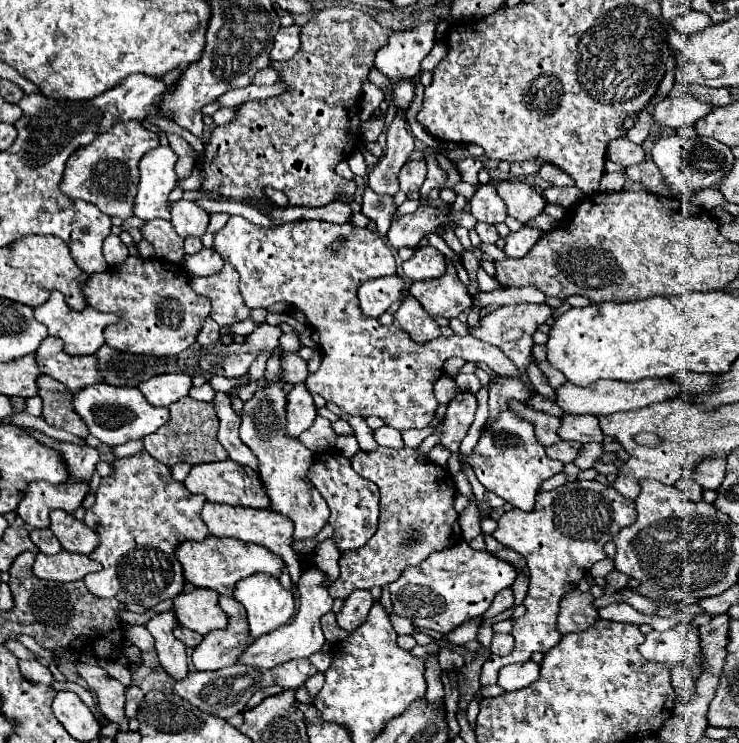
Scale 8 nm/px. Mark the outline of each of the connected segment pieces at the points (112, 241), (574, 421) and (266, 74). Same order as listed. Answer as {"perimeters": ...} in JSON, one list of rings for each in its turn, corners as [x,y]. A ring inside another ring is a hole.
{"perimeters":[[[[110,234],[104,240],[104,258],[108,260],[108,264],[118,266],[126,256],[128,256],[128,248],[122,244],[122,240],[118,236]]],[[[562,416],[562,426],[558,430],[562,440],[576,440],[576,442],[604,442],[604,434],[600,430],[600,422],[596,416]]],[[[268,66],[266,70],[256,72],[256,76],[254,76],[254,80],[252,80],[252,82],[254,82],[256,86],[270,86],[270,84],[274,84],[274,82],[276,82],[276,78],[278,78],[276,74],[278,74],[278,72],[276,72],[272,66]]]]}

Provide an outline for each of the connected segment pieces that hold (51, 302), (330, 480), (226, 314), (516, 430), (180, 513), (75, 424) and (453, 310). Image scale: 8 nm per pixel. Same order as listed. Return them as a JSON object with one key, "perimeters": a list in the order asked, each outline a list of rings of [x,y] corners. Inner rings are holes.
{"perimeters":[[[[54,290],[52,296],[48,298],[48,302],[44,302],[42,306],[38,306],[34,310],[34,316],[38,322],[42,322],[46,328],[48,328],[48,334],[50,336],[58,336],[64,340],[64,350],[72,356],[86,356],[86,354],[96,354],[98,348],[104,344],[104,328],[110,326],[110,324],[116,324],[118,322],[118,316],[114,314],[106,314],[106,312],[100,312],[100,310],[94,310],[90,306],[86,306],[82,312],[76,312],[72,308],[68,308],[64,296]]],[[[330,450],[316,454],[316,460],[310,466],[308,478],[314,484],[314,488],[322,494],[322,498],[328,502],[328,508],[330,508],[328,524],[334,528],[332,542],[336,544],[338,552],[344,554],[364,546],[376,532],[376,524],[378,524],[378,502],[380,502],[378,486],[358,476],[352,470],[352,464],[346,456]]],[[[226,262],[222,272],[214,276],[204,276],[204,278],[192,276],[190,286],[200,296],[208,296],[208,300],[212,302],[210,318],[214,316],[214,320],[220,326],[234,324],[250,316],[250,308],[246,308],[238,290],[238,272],[234,270],[232,264]]],[[[504,410],[486,432],[482,432],[478,444],[474,446],[472,454],[468,456],[468,464],[474,468],[478,480],[482,486],[512,506],[530,512],[534,508],[536,494],[540,490],[540,484],[548,480],[550,476],[562,472],[564,464],[558,460],[550,460],[544,452],[544,446],[534,436],[534,424],[524,420],[514,410]]],[[[144,450],[112,462],[112,474],[102,478],[96,502],[86,510],[84,522],[98,532],[100,544],[90,554],[102,564],[100,572],[84,578],[86,588],[98,598],[116,598],[126,606],[154,608],[166,598],[174,598],[182,590],[184,574],[176,558],[176,548],[184,540],[206,540],[210,536],[200,518],[206,498],[186,490],[184,482],[176,482],[170,468],[154,460]]],[[[40,376],[38,378],[38,386],[40,386],[40,396],[44,400],[44,408],[42,408],[42,418],[56,428],[68,430],[80,438],[88,438],[90,432],[86,428],[86,424],[82,424],[78,412],[74,412],[72,406],[72,392],[68,392],[68,388],[64,384],[60,384],[58,380],[54,380],[52,376]]],[[[446,258],[446,273],[436,280],[412,282],[408,292],[422,304],[430,316],[458,318],[464,310],[472,306],[472,298],[466,286],[458,280],[456,268]]]]}

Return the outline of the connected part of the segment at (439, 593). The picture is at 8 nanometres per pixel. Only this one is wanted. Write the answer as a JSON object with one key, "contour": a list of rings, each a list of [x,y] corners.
{"contour":[[[462,540],[454,548],[446,548],[442,552],[432,554],[420,566],[406,568],[406,572],[402,572],[402,576],[390,584],[390,594],[392,594],[394,612],[398,616],[410,618],[416,628],[426,628],[426,630],[436,630],[436,632],[448,634],[456,626],[460,626],[464,620],[474,618],[474,616],[482,616],[490,608],[494,596],[502,588],[512,586],[514,580],[516,580],[516,568],[514,566],[510,566],[508,562],[504,562],[502,558],[498,558],[486,550],[484,552],[474,550],[474,548],[470,548],[468,542]]]}

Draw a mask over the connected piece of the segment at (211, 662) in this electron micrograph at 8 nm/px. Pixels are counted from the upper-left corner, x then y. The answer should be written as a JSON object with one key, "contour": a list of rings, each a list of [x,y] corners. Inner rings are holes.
{"contour":[[[220,596],[220,606],[230,614],[230,624],[222,632],[208,632],[192,654],[196,670],[220,670],[236,664],[236,658],[252,642],[248,634],[246,610],[232,596]]]}

